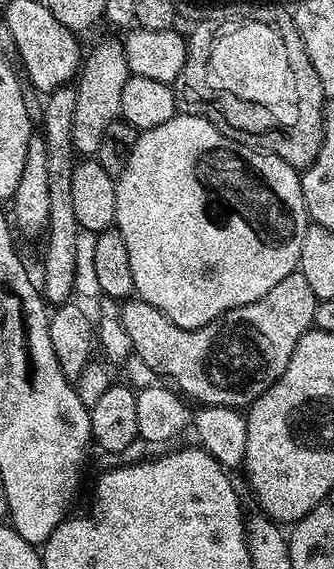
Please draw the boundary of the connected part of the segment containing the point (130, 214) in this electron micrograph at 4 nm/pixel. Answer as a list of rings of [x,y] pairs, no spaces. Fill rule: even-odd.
[[[175,115],[162,125],[154,125],[154,129],[137,134],[134,153],[130,153],[130,161],[126,161],[126,169],[116,179],[116,222],[115,230],[122,233],[122,241],[126,241],[126,250],[130,256],[130,273],[134,277],[134,292],[145,299],[154,309],[166,313],[174,325],[182,329],[198,329],[219,315],[225,315],[230,309],[250,305],[250,301],[258,301],[258,297],[266,297],[282,277],[291,275],[300,266],[302,253],[302,237],[306,237],[306,229],[310,226],[308,210],[302,197],[300,184],[301,172],[297,168],[286,165],[276,155],[269,155],[263,149],[247,147],[245,143],[234,141],[220,132],[210,121],[200,115]]]

